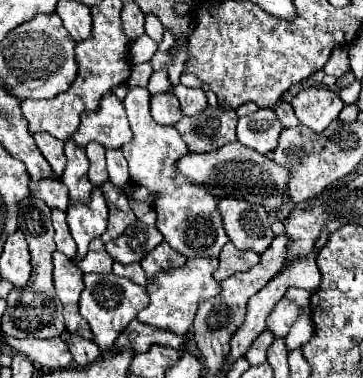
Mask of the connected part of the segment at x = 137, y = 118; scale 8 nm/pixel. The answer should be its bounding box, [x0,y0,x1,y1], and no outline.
[121,87,229,259]

